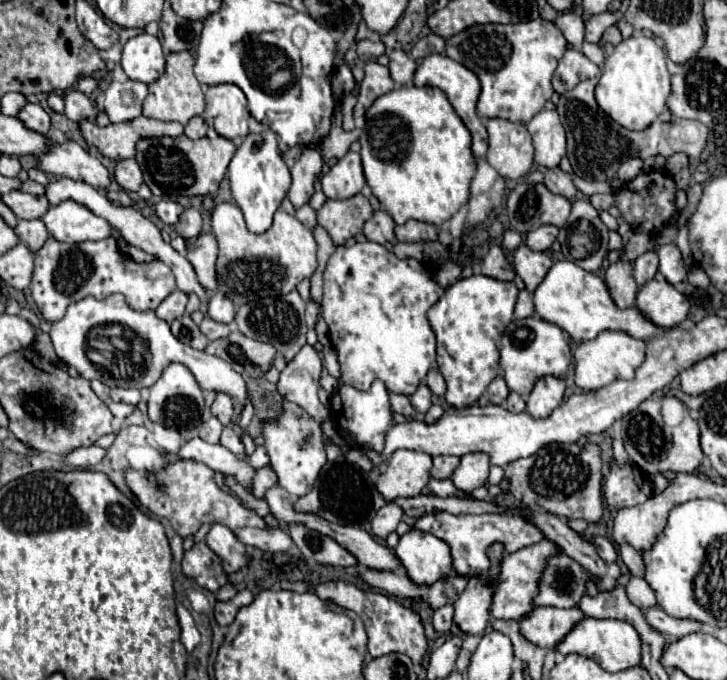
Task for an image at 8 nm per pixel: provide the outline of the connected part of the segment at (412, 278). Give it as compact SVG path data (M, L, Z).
M366 240L366 242L362 242L362 244L356 242L356 244L352 244L352 246L338 246L336 252L330 256L330 260L328 260L328 264L326 264L326 270L324 270L324 298L322 298L322 304L320 304L320 306L322 306L322 316L324 316L324 320L326 320L326 324L328 324L328 330L330 330L330 342L332 342L332 346L334 346L336 354L338 354L340 382L342 382L342 384L348 384L348 386L352 386L352 388L356 388L356 390L368 390L370 384L372 384L372 380L378 378L378 380L382 380L382 382L386 384L388 392L410 396L410 394L418 388L418 384L426 378L426 372L428 372L430 364L436 360L436 338L434 338L434 332L432 332L432 328L430 328L430 324L428 324L428 320L426 320L426 312L428 312L428 308L430 308L434 302L438 302L440 296L444 296L444 288L434 280L430 268L428 268L426 264L418 262L416 258L398 258L398 256L396 256L392 250L388 250L386 246L376 244L376 242L370 242L370 240Z

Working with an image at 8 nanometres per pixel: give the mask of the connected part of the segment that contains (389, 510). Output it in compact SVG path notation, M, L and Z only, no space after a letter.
M394 502L382 506L382 508L376 512L374 520L372 520L372 532L374 532L378 538L386 538L390 532L396 530L398 522L402 520L402 514L404 514L402 508L400 508L398 504L394 504Z

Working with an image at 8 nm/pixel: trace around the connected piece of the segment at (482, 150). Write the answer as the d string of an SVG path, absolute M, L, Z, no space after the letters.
M432 54L432 56L424 58L422 64L418 66L418 70L414 74L414 84L416 86L436 86L448 96L448 100L454 106L456 114L462 118L462 122L466 124L466 128L472 134L472 154L474 154L474 158L484 160L486 152L488 152L488 132L486 132L484 122L476 114L476 100L480 96L480 80L478 80L478 76L472 70L464 68L460 62L448 58L446 54Z

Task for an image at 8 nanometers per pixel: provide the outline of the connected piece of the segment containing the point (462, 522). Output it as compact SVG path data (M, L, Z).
M434 512L434 514L418 518L414 526L422 532L432 532L434 536L448 542L448 546L452 548L454 570L466 578L482 576L490 570L488 548L496 542L504 546L506 554L512 554L520 548L526 548L526 546L532 546L532 544L546 540L544 532L536 524L522 520L520 516L508 516L508 514L480 514L480 516L460 514L460 516L452 516L448 512Z

